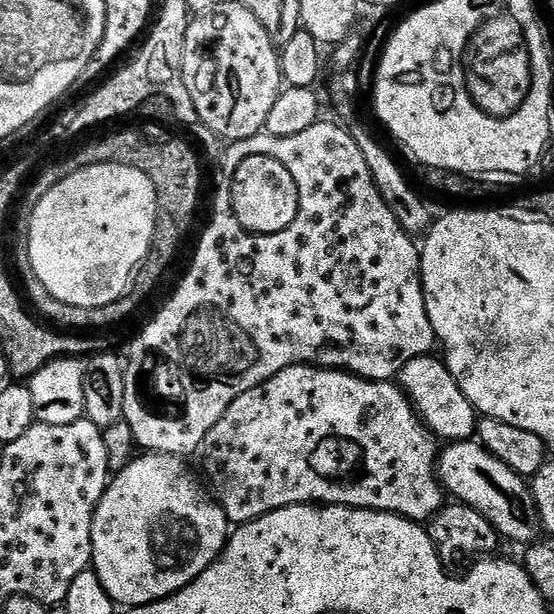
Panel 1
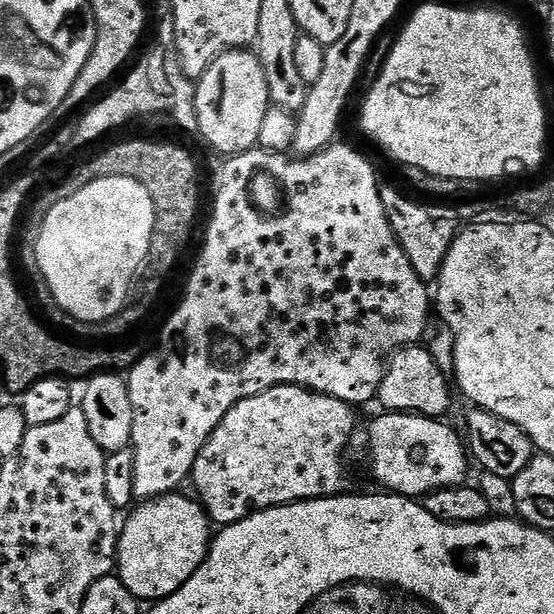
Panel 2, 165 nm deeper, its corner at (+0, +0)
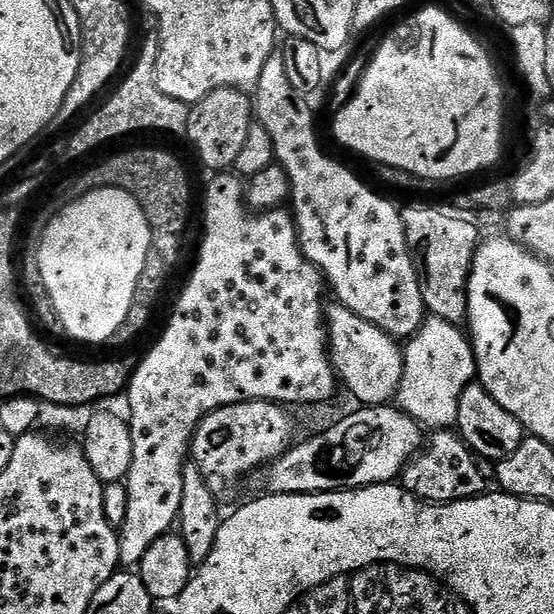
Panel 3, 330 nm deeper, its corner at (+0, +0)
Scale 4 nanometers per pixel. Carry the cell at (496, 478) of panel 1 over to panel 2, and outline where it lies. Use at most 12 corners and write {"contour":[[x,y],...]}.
{"contour":[[443,419],[368,424],[381,489],[423,498],[465,483],[465,441]]}

